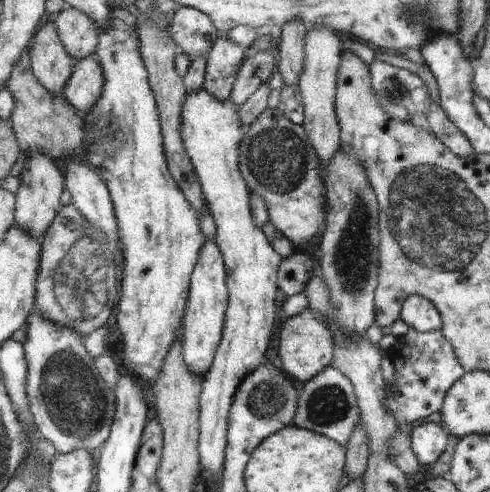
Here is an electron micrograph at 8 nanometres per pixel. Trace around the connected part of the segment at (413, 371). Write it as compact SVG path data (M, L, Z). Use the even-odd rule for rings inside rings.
M410 328L406 334L396 337L394 344L383 353L394 366L395 379L394 386L386 383L384 404L394 414L398 426L411 425L412 422L424 420L430 414L440 412L446 392L466 374L466 370L458 362L453 346L441 330L418 332Z

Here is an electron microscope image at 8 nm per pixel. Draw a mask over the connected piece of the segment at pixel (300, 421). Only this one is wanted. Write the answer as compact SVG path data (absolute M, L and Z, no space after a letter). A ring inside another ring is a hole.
M330 364L322 372L318 372L314 378L310 378L308 382L302 384L300 388L302 390L297 391L297 409L292 423L300 428L323 434L342 445L342 448L346 448L346 444L360 420L352 383L340 370Z

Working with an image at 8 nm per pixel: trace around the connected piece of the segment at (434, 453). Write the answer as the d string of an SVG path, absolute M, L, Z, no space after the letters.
M424 423L411 432L411 449L424 467L435 463L448 448L448 434L438 423Z

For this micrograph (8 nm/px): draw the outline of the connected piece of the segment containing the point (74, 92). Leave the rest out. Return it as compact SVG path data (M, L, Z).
M97 56L78 62L73 79L65 91L65 98L81 112L91 112L102 100L106 89L104 66Z

